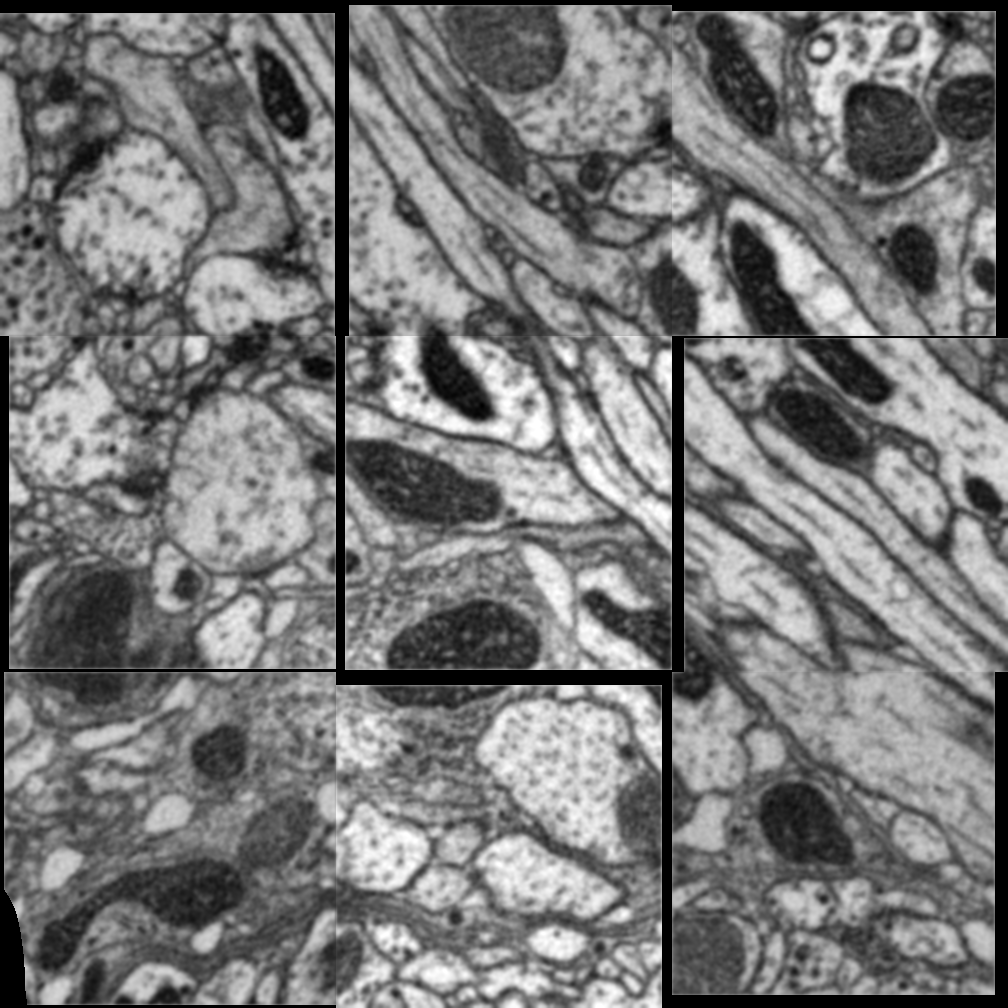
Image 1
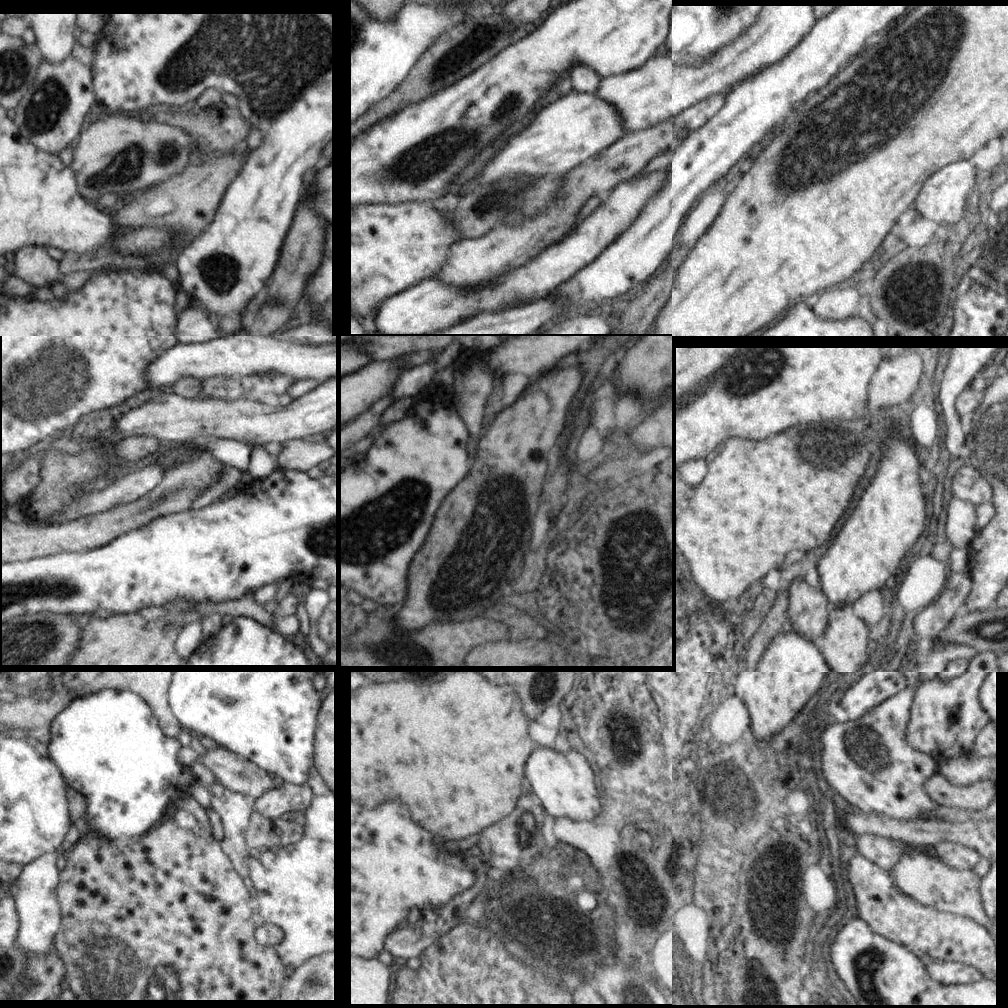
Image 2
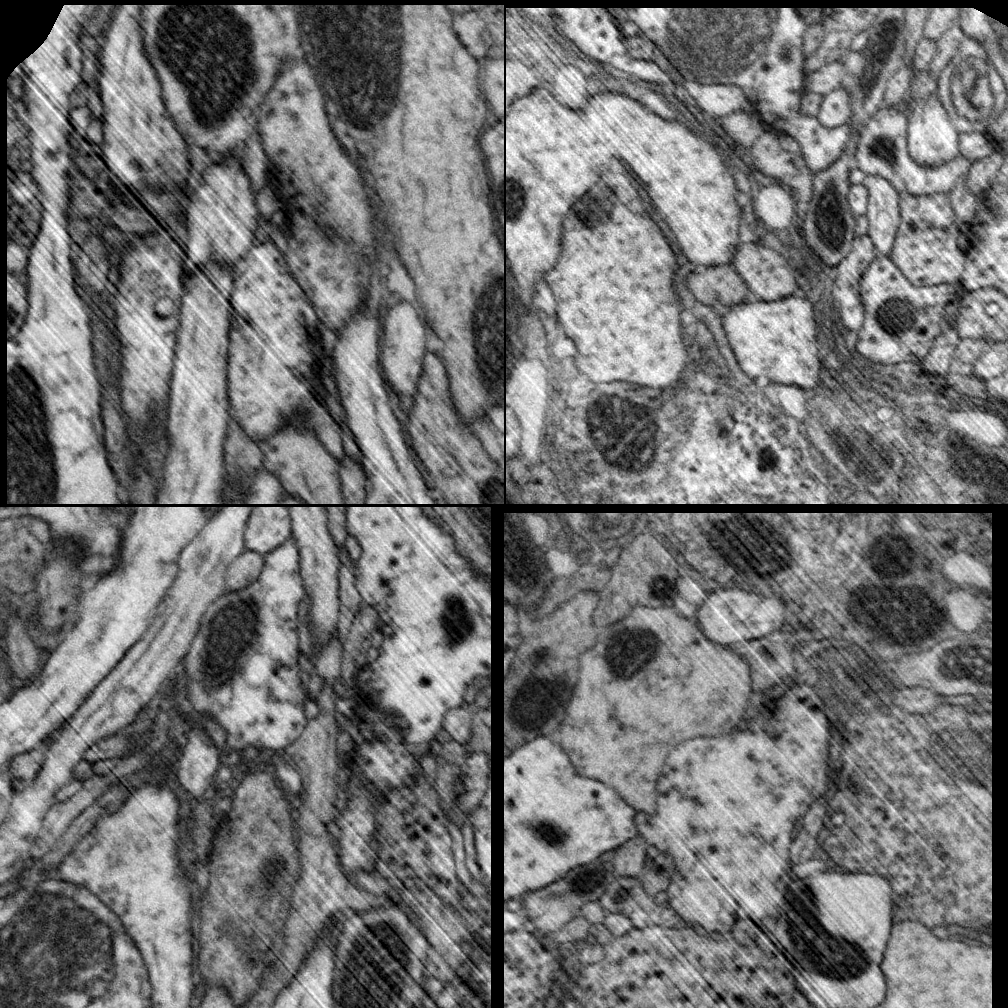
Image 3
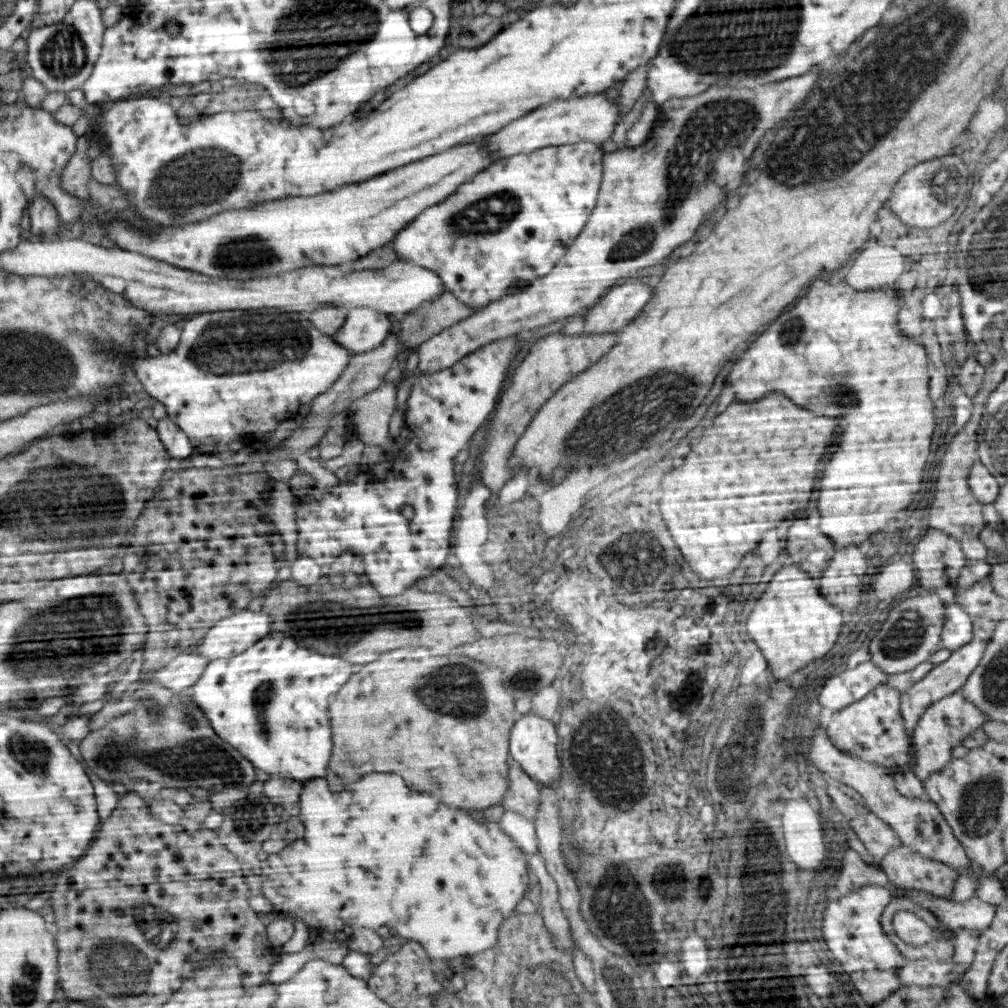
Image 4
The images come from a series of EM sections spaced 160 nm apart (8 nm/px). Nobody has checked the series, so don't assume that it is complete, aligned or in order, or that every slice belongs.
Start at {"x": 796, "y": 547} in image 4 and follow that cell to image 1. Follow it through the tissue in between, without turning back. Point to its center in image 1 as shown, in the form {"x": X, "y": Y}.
{"x": 461, "y": 842}

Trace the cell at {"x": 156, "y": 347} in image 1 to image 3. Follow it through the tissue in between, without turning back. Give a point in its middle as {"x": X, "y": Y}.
{"x": 549, "y": 909}

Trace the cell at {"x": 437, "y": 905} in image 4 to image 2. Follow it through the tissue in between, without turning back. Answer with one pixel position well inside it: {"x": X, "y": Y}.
{"x": 328, "y": 893}

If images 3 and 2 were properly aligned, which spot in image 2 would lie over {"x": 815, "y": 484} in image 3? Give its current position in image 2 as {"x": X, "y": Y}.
{"x": 673, "y": 752}

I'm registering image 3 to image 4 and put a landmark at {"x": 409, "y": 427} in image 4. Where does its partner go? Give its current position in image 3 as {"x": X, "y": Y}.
{"x": 375, "y": 549}

